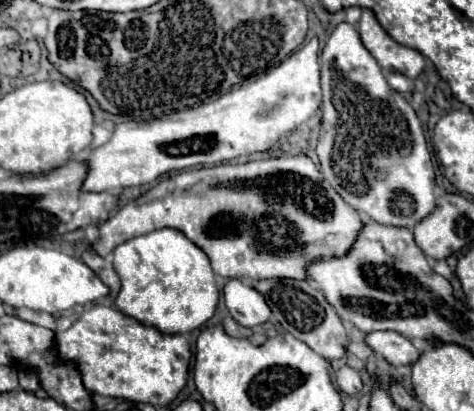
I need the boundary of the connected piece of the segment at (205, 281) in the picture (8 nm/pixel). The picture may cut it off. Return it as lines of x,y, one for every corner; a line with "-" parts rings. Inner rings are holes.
157,229
147,235
123,241
113,249
113,267
121,279
121,291
115,299
115,305
125,315
135,317
143,325
157,327
163,333
189,333
199,329
215,313
219,291
209,257
195,243
187,241
187,237
183,237
183,233
177,229

